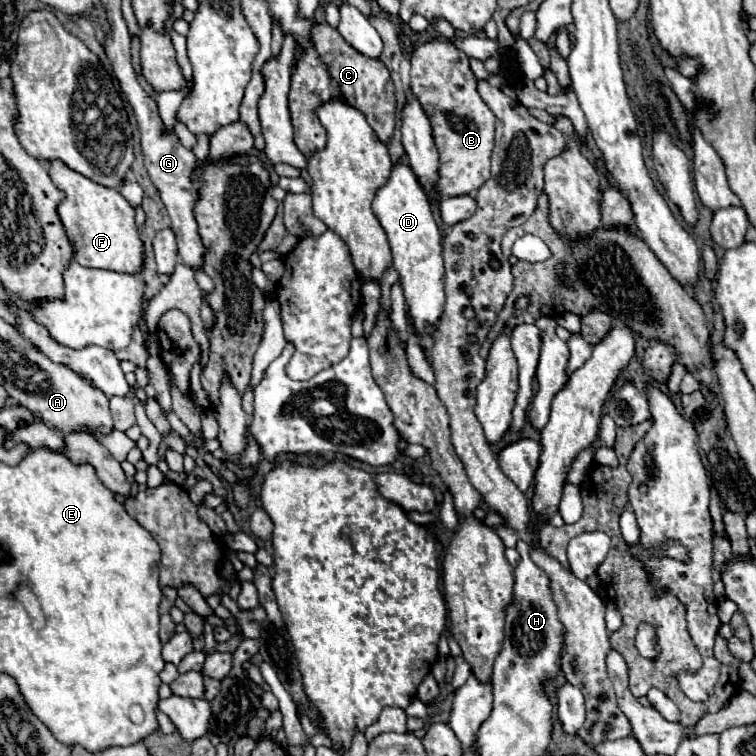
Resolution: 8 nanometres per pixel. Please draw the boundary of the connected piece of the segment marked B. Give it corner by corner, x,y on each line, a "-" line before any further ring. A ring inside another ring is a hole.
450,40
420,44
412,54
410,90
432,124
432,136
440,154
438,192
442,196
460,196
478,190
490,178
496,120
476,90
476,76
470,70
468,56

